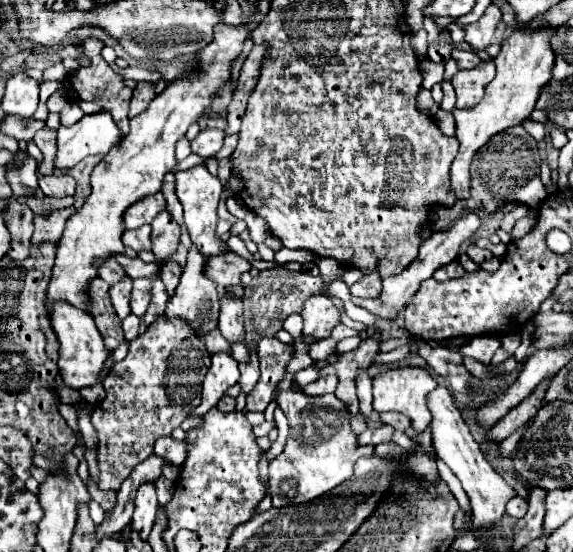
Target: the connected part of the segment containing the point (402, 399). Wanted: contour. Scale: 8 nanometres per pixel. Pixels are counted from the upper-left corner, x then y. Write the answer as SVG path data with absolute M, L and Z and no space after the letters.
M394 368L384 374L378 374L372 378L372 390L374 390L374 410L376 412L386 412L386 410L396 410L406 414L414 422L414 430L422 432L426 430L430 422L430 412L426 408L426 394L436 388L436 380L430 376L426 368Z

